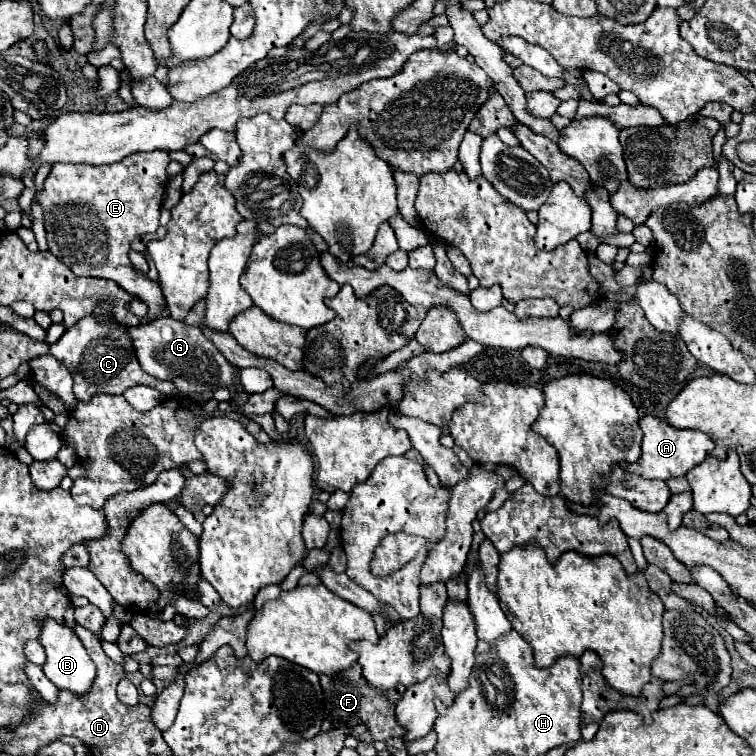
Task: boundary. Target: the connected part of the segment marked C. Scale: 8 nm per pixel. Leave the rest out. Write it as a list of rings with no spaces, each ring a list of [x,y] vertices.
[[[92,316],[82,318],[76,326],[68,328],[66,334],[50,346],[50,354],[56,356],[62,364],[68,366],[74,378],[74,394],[80,402],[90,402],[92,396],[98,394],[124,394],[124,390],[146,384],[150,388],[156,388],[164,396],[172,394],[174,384],[168,380],[156,380],[150,374],[146,374],[132,350],[130,336],[126,330],[118,324],[100,324]]]

